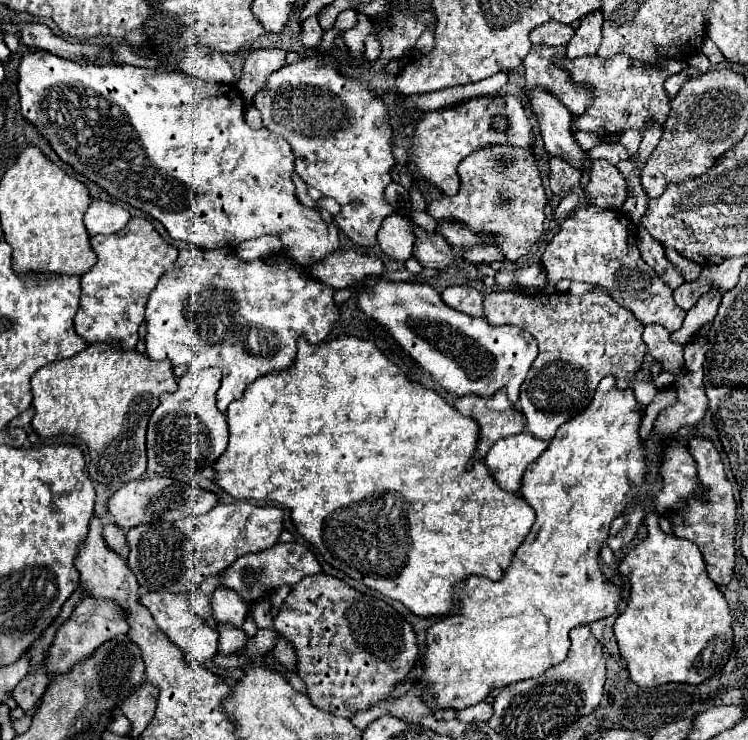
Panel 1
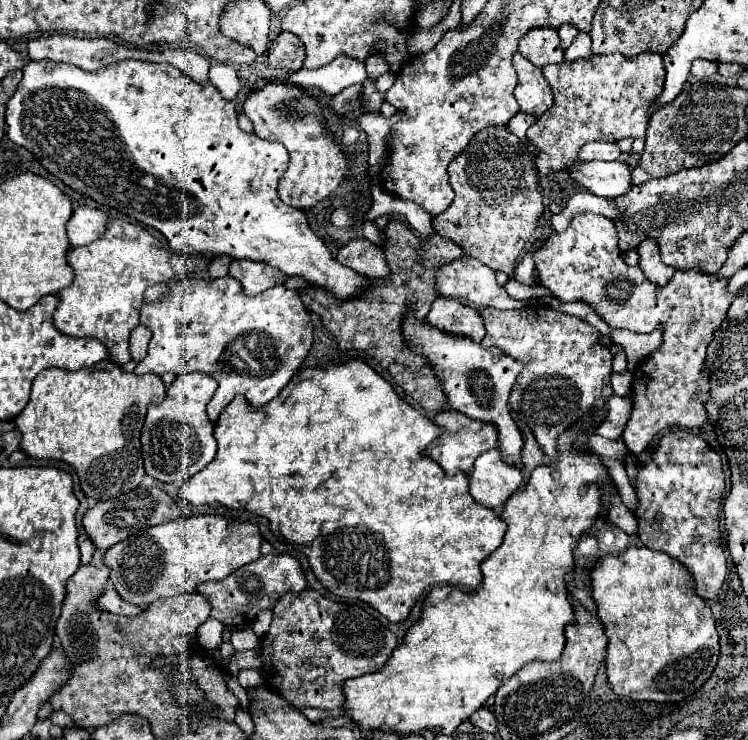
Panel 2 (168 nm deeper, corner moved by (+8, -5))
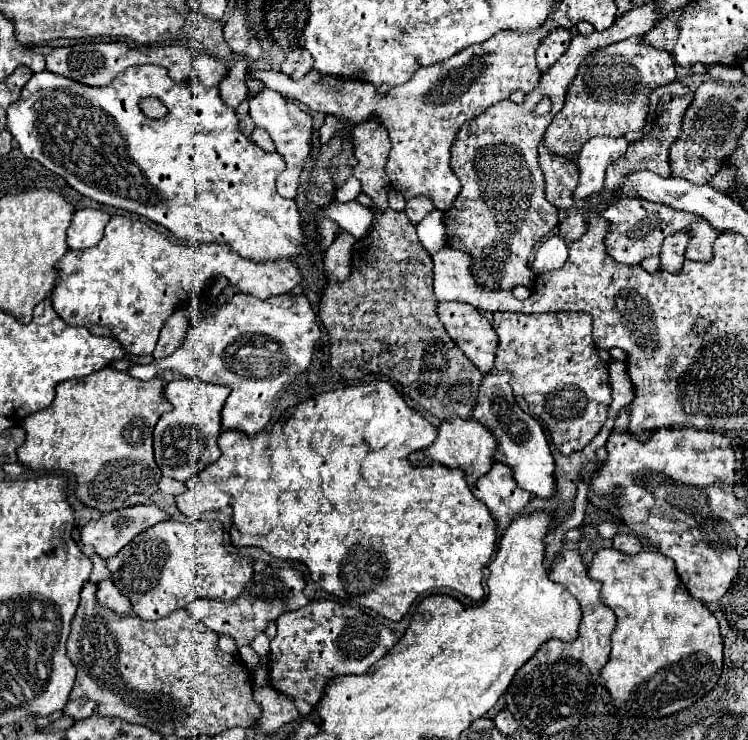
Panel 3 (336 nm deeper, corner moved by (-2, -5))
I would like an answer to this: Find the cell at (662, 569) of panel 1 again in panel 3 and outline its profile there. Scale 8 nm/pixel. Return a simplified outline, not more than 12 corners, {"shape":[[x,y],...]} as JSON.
{"shape":[[600,548],[616,614],[600,676],[664,718],[722,674],[718,620],[668,556]]}

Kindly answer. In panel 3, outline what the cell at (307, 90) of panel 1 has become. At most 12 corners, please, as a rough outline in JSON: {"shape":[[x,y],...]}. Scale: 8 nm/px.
{"shape":[[274,90],[250,98],[250,118],[286,160],[278,194],[296,198],[312,116]]}

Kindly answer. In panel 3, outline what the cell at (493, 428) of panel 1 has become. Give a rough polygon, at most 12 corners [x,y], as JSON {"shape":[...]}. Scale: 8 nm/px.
{"shape":[[452,418],[424,450],[460,468],[468,486],[492,468],[494,436],[478,420]]}

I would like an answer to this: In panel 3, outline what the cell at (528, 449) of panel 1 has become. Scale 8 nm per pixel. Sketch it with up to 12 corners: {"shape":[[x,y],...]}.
{"shape":[[494,462],[472,494],[492,518],[516,516],[532,500],[512,470]]}

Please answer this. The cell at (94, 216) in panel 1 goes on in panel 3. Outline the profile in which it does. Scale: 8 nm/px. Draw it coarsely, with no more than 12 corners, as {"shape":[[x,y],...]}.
{"shape":[[104,210],[74,212],[68,248],[96,246],[110,216]]}

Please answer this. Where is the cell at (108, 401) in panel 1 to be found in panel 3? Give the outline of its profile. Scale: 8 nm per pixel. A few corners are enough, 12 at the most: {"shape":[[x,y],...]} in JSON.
{"shape":[[112,368],[56,386],[18,462],[74,474],[110,514],[162,476],[160,378]]}

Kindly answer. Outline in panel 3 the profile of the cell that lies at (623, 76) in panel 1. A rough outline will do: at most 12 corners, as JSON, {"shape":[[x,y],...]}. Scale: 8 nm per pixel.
{"shape":[[642,36],[588,54],[544,134],[572,158],[642,130],[650,92],[676,80]]}

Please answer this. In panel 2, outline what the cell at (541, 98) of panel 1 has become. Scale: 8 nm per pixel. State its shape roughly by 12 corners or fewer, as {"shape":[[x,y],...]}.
{"shape":[[572,162],[574,186],[616,198],[630,190],[630,170],[614,162]]}

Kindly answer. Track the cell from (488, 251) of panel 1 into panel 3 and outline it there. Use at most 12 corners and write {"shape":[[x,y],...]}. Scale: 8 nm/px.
{"shape":[[354,128],[372,230],[320,320],[342,378],[470,420],[482,376],[438,320],[432,258],[388,204],[388,132]]}

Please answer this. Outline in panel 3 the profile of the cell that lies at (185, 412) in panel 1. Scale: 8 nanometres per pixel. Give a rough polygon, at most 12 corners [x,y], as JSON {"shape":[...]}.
{"shape":[[182,378],[154,428],[162,476],[186,482],[220,458],[228,386]]}

